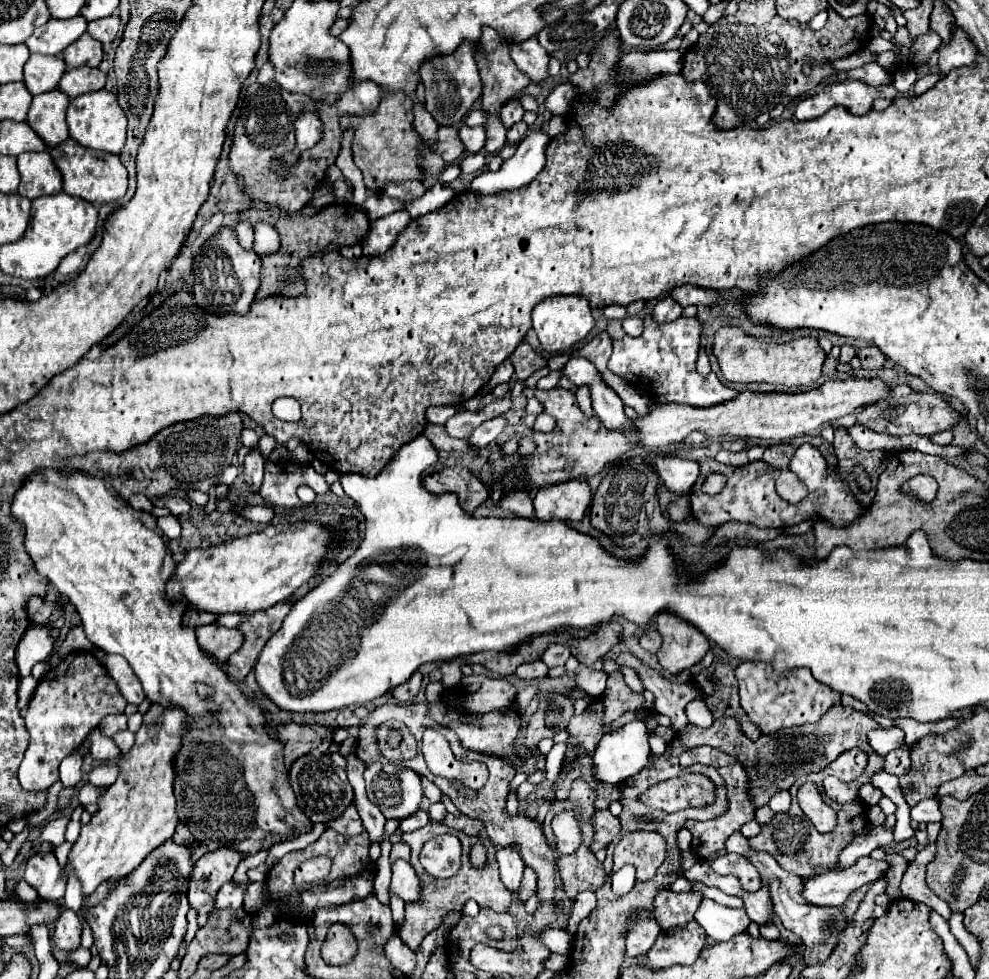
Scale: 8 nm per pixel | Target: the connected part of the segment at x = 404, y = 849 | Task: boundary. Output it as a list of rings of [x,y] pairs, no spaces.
[[[400,829],[396,831],[396,835],[392,837],[392,853],[390,853],[390,863],[394,863],[394,859],[406,859],[410,861],[410,847],[402,841],[400,837]]]

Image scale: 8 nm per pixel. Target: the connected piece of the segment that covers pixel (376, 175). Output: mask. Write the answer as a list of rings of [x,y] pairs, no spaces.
[[[386,91],[382,95],[380,107],[376,113],[366,115],[366,117],[344,117],[342,119],[342,129],[354,127],[354,141],[352,141],[352,155],[356,167],[364,175],[366,188],[382,191],[384,187],[394,181],[402,183],[408,179],[422,179],[418,169],[424,167],[426,175],[438,175],[444,169],[444,161],[436,153],[420,153],[418,145],[418,133],[414,131],[414,117],[412,117],[412,99],[404,91]]]

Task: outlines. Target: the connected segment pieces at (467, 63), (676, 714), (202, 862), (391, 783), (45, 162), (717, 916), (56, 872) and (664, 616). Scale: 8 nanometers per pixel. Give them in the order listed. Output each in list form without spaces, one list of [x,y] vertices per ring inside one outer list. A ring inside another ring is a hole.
[[[470,41],[460,43],[460,47],[450,55],[434,55],[426,59],[420,67],[420,77],[426,85],[426,109],[432,113],[438,125],[456,125],[470,111],[472,103],[480,97],[480,75],[474,61],[474,47]]]
[[[620,653],[616,659],[618,665],[632,667],[638,671],[644,687],[656,695],[656,711],[662,715],[668,715],[672,719],[672,729],[682,731],[688,725],[686,717],[686,705],[694,699],[698,699],[698,687],[696,685],[684,685],[684,683],[674,683],[672,679],[662,677],[654,669],[642,665],[634,655],[630,653]]]
[[[218,849],[202,855],[194,863],[194,871],[188,883],[188,901],[190,907],[198,911],[197,922],[201,927],[206,924],[210,911],[216,903],[218,889],[234,877],[234,871],[242,855],[234,849]]]
[[[370,763],[366,765],[364,779],[366,779],[368,799],[380,807],[386,819],[402,821],[420,809],[420,803],[424,799],[424,789],[422,789],[422,777],[416,771],[394,763]]]
[[[48,151],[18,155],[18,171],[22,177],[18,193],[28,199],[56,195],[62,191],[62,175]]]
[[[704,899],[696,911],[696,921],[708,933],[708,937],[714,943],[718,943],[718,941],[728,941],[740,931],[746,931],[750,917],[746,915],[744,909],[722,907],[712,899]]]
[[[38,851],[26,863],[24,879],[44,901],[60,901],[66,891],[66,877],[52,851]]]
[[[660,613],[656,617],[656,627],[662,635],[662,647],[658,649],[656,657],[670,675],[676,675],[686,667],[702,661],[710,649],[706,635],[670,613]]]

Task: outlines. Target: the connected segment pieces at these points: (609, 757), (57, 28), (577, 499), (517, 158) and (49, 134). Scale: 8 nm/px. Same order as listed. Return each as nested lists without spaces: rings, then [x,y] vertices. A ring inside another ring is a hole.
[[[634,719],[634,721],[626,723],[624,727],[608,731],[594,749],[596,777],[600,781],[608,781],[608,783],[622,783],[628,777],[640,773],[648,765],[648,755],[650,755],[648,739],[650,739],[650,733],[642,719]]]
[[[76,15],[72,19],[50,19],[46,25],[38,27],[30,39],[26,39],[26,45],[30,53],[42,53],[42,55],[60,55],[70,43],[74,43],[82,33],[86,33],[88,21],[82,19],[82,15]]]
[[[580,479],[570,483],[558,483],[558,487],[542,487],[534,495],[536,519],[562,519],[578,521],[584,517],[592,499],[590,485]]]
[[[542,131],[524,137],[516,153],[502,163],[498,171],[484,171],[466,189],[476,195],[496,195],[502,191],[516,191],[528,185],[544,167],[544,151],[548,147],[548,135]]]
[[[60,89],[36,95],[32,99],[26,123],[42,137],[42,141],[48,147],[56,147],[68,137],[68,125],[66,125],[68,103],[70,99]]]

